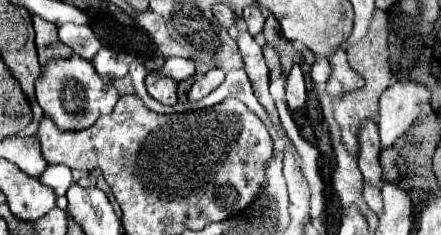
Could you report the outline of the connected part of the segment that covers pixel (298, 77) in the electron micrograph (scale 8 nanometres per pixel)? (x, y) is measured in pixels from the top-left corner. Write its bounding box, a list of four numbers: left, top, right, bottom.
[287,63,307,109]

